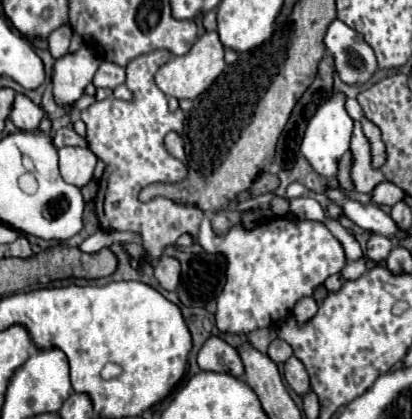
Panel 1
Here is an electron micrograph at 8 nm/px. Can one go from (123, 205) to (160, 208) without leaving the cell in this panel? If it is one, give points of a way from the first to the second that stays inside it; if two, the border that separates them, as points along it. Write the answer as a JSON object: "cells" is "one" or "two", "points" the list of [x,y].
{"cells":"one","points":[[139,217],[161,209]]}

